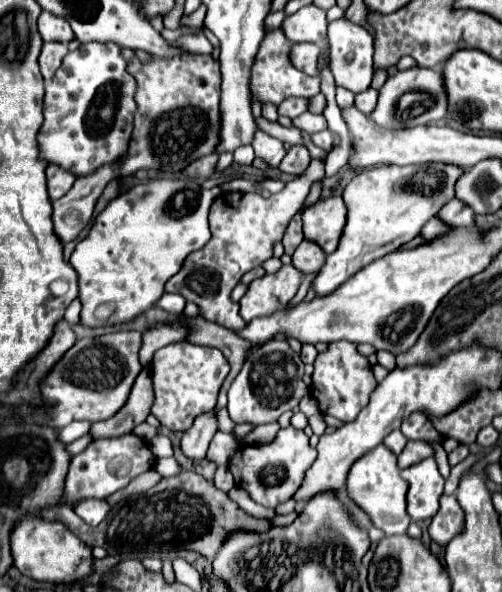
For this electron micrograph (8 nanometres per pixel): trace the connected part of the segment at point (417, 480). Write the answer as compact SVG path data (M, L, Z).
M425 458L423 462L401 470L401 478L409 484L407 512L411 520L431 520L437 514L439 498L445 484L443 476L437 470L435 458Z

